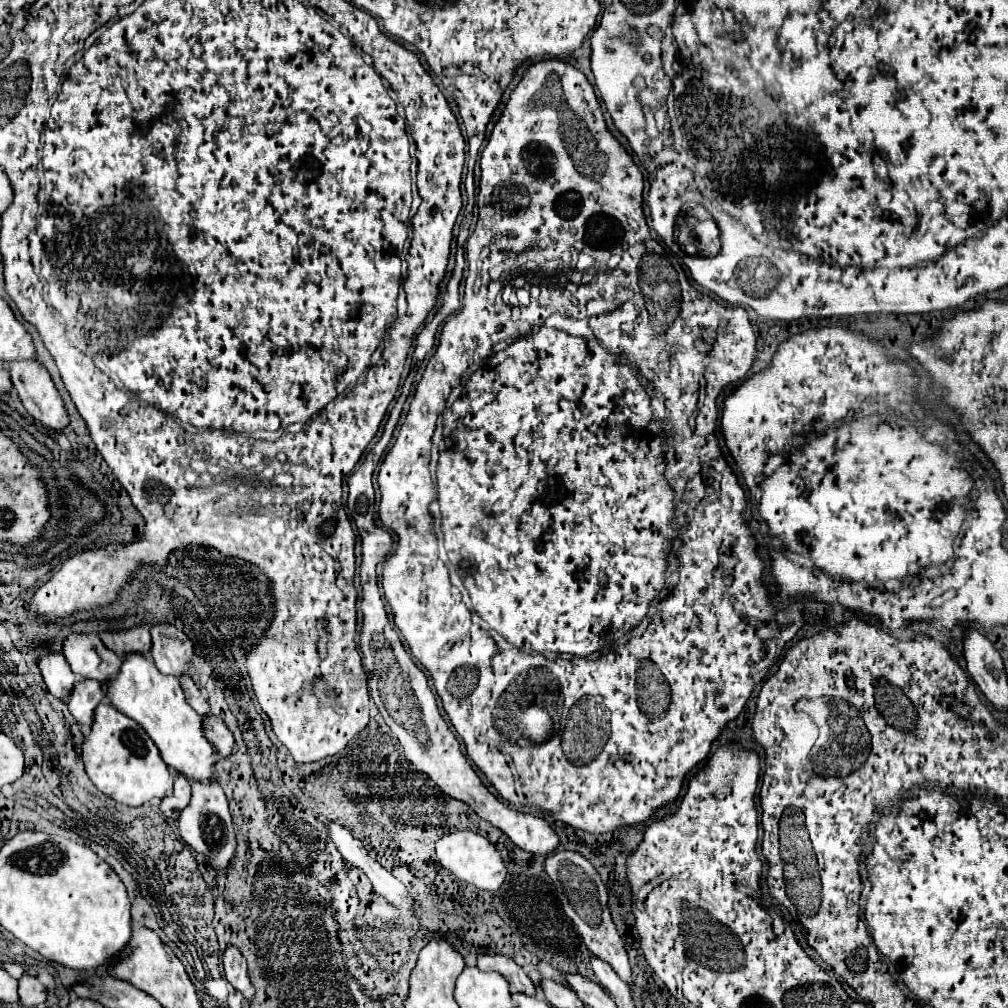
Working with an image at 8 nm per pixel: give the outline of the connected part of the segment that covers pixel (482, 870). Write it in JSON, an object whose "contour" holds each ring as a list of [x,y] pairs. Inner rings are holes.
{"contour":[[[471,831],[447,833],[447,835],[443,835],[443,837],[437,839],[435,847],[437,847],[437,861],[445,869],[449,869],[453,875],[457,875],[461,881],[467,881],[467,883],[471,883],[471,885],[475,885],[479,889],[491,891],[491,893],[495,893],[503,885],[507,869],[505,869],[505,865],[501,861],[501,855],[479,833],[471,833]]]}

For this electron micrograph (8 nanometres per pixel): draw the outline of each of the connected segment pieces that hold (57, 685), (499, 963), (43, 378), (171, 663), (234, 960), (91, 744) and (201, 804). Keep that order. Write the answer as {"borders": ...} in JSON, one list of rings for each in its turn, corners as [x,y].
{"borders":[[[[63,653],[43,655],[41,661],[39,661],[39,669],[41,669],[43,681],[47,685],[47,691],[57,699],[67,701],[71,697],[77,675],[73,675],[69,663],[65,663]]],[[[479,955],[477,957],[477,967],[483,969],[483,971],[501,973],[509,981],[511,993],[535,995],[535,985],[529,979],[529,975],[513,959],[509,959],[505,955]]],[[[11,361],[11,383],[23,401],[25,409],[43,425],[63,431],[69,423],[61,395],[57,393],[51,375],[39,361]]],[[[165,623],[153,625],[151,637],[153,637],[151,657],[157,669],[163,675],[175,675],[175,677],[185,675],[187,667],[193,663],[195,657],[193,641],[177,627]]],[[[227,947],[225,955],[223,955],[223,969],[225,969],[225,979],[227,979],[239,993],[243,993],[245,999],[253,999],[255,987],[253,987],[251,981],[249,981],[245,957],[243,957],[235,947]]],[[[111,705],[97,707],[89,739],[83,743],[83,763],[95,787],[123,805],[141,807],[173,793],[173,773],[161,763],[155,743],[137,727],[137,723],[133,723],[133,719],[125,719],[125,715]]],[[[191,783],[193,787],[193,799],[189,803],[189,807],[185,807],[185,811],[181,811],[181,817],[177,821],[181,839],[197,853],[205,855],[207,863],[215,869],[215,871],[225,871],[231,863],[231,859],[235,857],[235,847],[237,847],[237,839],[235,839],[235,827],[227,809],[227,797],[223,793],[223,789],[219,787],[219,783],[211,783],[209,787],[201,787],[201,783]]]]}

